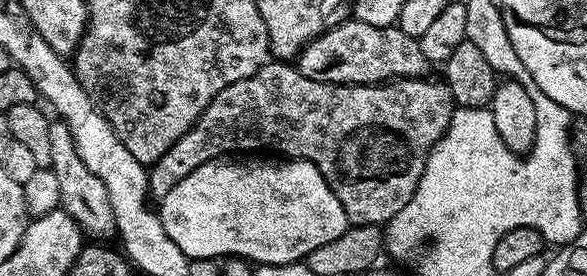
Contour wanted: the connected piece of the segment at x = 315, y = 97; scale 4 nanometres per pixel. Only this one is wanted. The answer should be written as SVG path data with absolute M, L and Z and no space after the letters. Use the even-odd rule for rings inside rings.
M289 62L264 64L259 71L251 74L251 78L243 78L239 82L219 90L219 94L215 94L215 98L211 98L207 110L203 110L203 114L191 126L191 130L187 130L187 134L183 134L183 138L179 138L179 142L175 142L175 146L171 146L171 150L167 150L167 154L163 154L163 158L159 158L151 165L148 169L150 197L166 196L178 182L183 182L183 178L187 178L187 174L191 174L191 170L199 170L199 166L203 166L207 162L228 157L230 154L257 154L260 153L257 152L260 148L266 148L269 151L266 153L280 154L282 157L294 160L306 160L317 167L319 174L323 174L323 178L331 186L335 198L339 198L350 225L388 225L389 220L395 218L395 214L399 214L399 210L403 210L403 206L407 206L407 202L411 202L411 198L415 194L415 186L419 186L419 178L425 169L429 151L443 138L455 111L453 95L444 79L433 79L416 76L410 80L391 80L387 84L332 84L331 82L315 82L311 78L307 78Z

